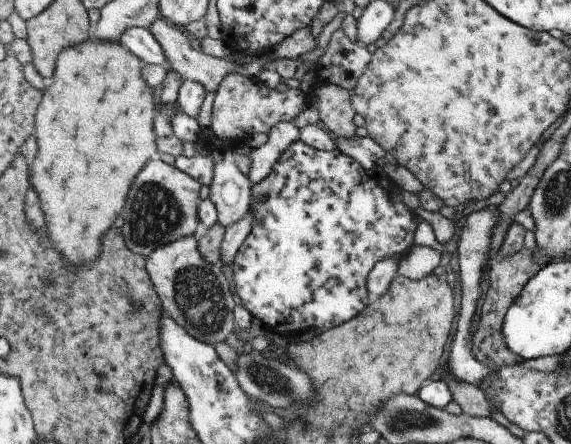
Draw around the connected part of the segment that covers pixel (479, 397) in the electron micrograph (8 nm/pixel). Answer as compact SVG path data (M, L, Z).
M444 371L442 379L447 383L452 400L459 405L462 414L483 418L491 413L489 403L482 388L458 382L447 371Z

